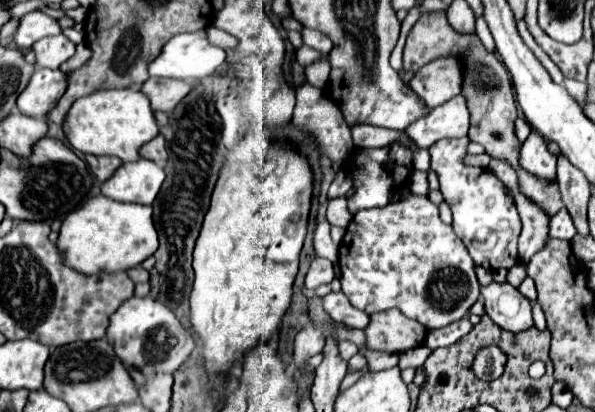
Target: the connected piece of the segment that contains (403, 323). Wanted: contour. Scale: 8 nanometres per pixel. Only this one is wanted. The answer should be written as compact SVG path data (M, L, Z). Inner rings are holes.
M384 310L370 316L366 334L366 348L376 352L406 352L416 348L426 338L426 328L416 320L408 320L402 312Z

